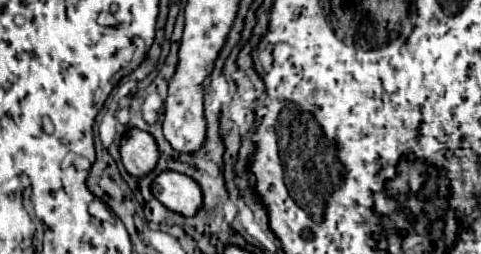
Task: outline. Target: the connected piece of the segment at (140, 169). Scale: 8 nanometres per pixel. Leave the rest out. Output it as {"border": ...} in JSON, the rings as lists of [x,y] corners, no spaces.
{"border":[[[128,128],[120,140],[120,158],[128,174],[146,176],[158,162],[158,146],[148,132]]]}

